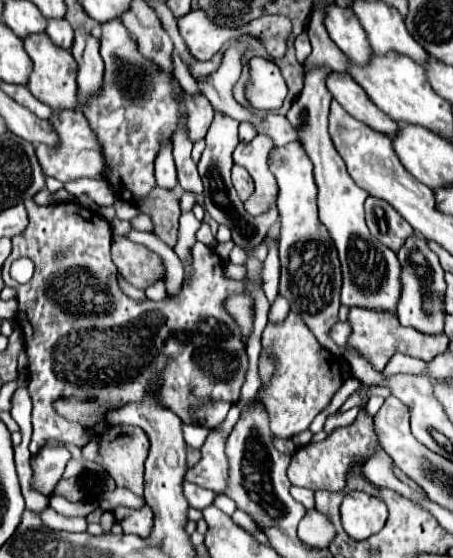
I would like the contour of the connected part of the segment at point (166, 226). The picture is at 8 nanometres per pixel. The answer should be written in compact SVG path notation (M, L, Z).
M156 188L146 202L138 204L140 212L150 214L154 222L154 234L162 238L168 246L178 242L178 216L180 216L180 200L176 188Z

